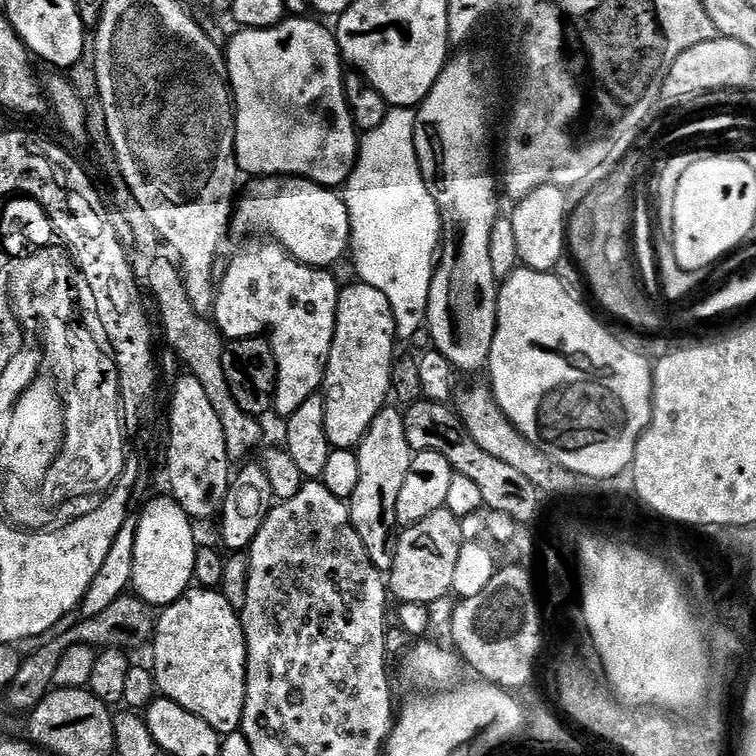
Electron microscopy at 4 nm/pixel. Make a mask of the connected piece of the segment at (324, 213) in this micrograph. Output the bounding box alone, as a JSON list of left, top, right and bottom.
[235,178,352,269]

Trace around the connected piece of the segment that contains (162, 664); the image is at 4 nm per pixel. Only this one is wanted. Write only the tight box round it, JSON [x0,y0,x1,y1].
[150,587,248,734]

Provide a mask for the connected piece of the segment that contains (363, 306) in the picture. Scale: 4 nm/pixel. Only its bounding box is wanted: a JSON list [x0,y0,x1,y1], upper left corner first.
[322,282,398,449]

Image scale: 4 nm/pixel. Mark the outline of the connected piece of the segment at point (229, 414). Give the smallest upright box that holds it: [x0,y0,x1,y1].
[146,258,264,462]

